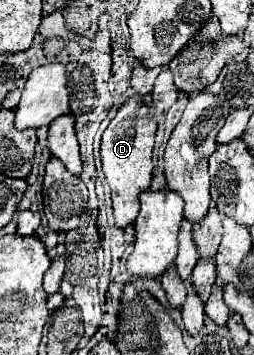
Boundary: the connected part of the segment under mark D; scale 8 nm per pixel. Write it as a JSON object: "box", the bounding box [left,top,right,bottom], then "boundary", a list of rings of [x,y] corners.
{"box":[100,96,158,228],"boundary":[[[132,96],[122,102],[118,114],[102,134],[102,148],[100,148],[102,168],[112,190],[114,218],[118,228],[126,228],[128,224],[134,222],[140,210],[138,196],[142,190],[150,186],[150,180],[152,180],[152,148],[154,148],[158,122],[148,112],[150,108],[142,102],[142,98]]]}

